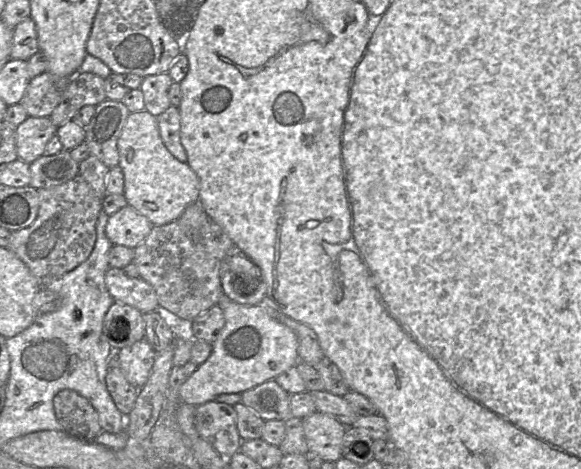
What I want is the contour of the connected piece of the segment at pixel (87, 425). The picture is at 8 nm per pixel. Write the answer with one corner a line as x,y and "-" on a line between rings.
60,391
53,398
53,407
62,431
85,441
94,441
102,432
98,414
91,403
77,392

